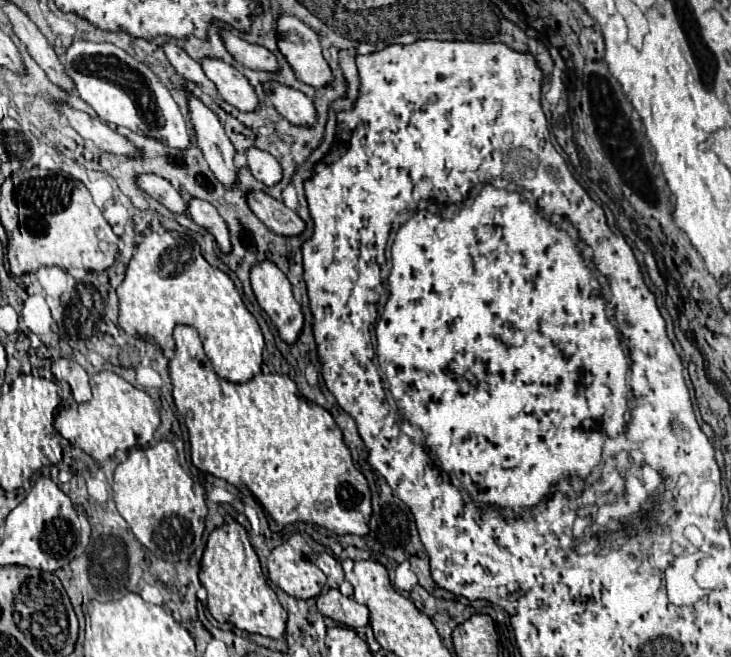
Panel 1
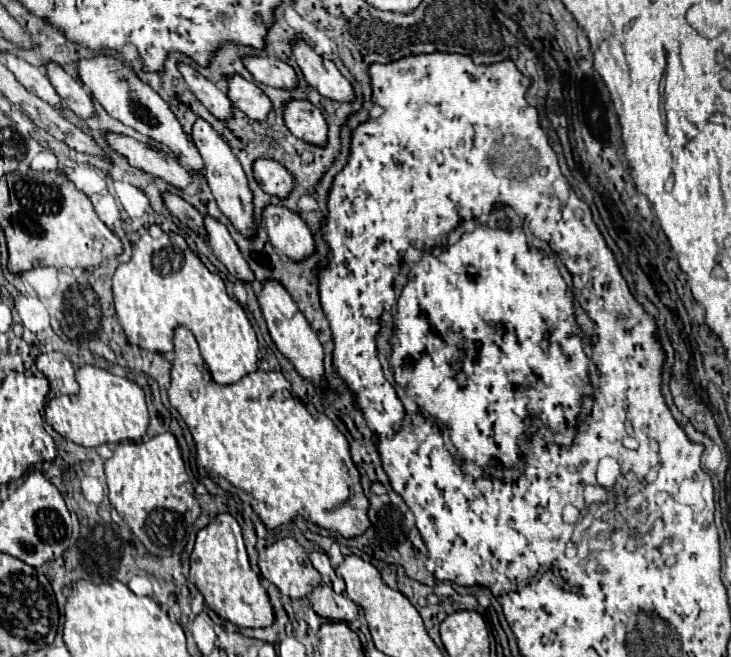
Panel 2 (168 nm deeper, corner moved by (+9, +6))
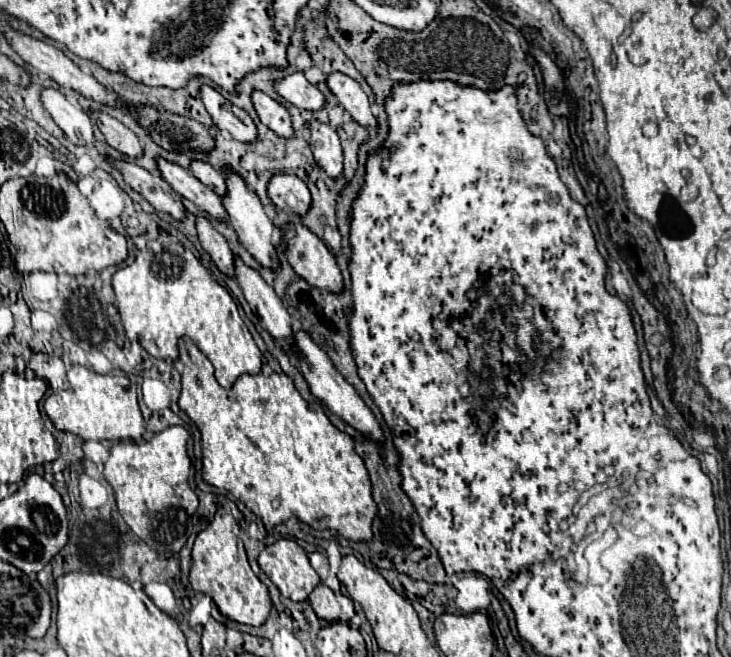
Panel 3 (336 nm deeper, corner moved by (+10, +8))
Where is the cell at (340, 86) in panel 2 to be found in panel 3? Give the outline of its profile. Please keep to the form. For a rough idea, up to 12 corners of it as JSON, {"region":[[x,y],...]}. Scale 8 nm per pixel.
{"region":[[330,74],[326,84],[356,122],[376,126],[368,96],[346,74]]}

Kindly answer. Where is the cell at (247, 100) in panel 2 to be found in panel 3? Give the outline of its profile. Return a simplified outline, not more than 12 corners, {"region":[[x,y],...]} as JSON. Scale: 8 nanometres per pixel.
{"region":[[252,92],[262,124],[282,138],[292,136],[290,114],[280,102]]}

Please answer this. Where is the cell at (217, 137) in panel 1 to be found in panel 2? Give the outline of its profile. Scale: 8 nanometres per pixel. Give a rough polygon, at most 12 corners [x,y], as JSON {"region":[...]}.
{"region":[[201,118],[191,138],[219,210],[255,238],[253,192],[227,142]]}

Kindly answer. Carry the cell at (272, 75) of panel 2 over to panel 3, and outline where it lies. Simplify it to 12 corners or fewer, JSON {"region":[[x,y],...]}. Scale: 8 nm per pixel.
{"region":[[302,72],[274,82],[274,90],[290,104],[320,110],[322,92]]}

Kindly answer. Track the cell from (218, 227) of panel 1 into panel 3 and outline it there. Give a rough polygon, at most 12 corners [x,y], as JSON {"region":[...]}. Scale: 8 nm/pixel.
{"region":[[234,254],[252,312],[292,354],[292,322],[264,278]]}

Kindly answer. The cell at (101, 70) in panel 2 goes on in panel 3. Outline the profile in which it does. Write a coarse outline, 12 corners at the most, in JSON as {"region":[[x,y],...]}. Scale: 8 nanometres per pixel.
{"region":[[192,160],[190,172],[218,196],[226,194],[224,176],[204,160]]}

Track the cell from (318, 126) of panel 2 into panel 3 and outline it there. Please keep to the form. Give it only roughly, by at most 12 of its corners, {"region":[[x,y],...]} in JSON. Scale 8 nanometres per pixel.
{"region":[[320,120],[308,124],[310,148],[330,178],[342,174],[336,130]]}

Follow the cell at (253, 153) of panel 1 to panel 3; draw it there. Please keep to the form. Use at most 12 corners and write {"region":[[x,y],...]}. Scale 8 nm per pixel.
{"region":[[272,174],[268,198],[280,210],[304,214],[312,202],[292,174]]}

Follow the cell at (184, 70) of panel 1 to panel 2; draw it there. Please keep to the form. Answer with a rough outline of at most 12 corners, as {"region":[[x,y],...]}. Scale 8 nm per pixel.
{"region":[[179,66],[195,98],[217,118],[233,118],[233,102],[195,68]]}

